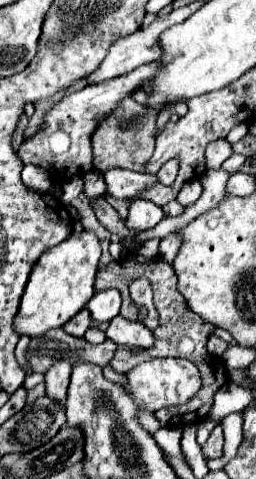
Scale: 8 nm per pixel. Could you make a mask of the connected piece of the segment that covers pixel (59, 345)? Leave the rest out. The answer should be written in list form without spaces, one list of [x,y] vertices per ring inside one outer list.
[[[63,328],[51,330],[47,336],[31,338],[27,348],[27,362],[31,372],[45,372],[55,360],[69,358],[71,364],[75,362],[93,362],[99,366],[109,364],[117,350],[117,344],[111,340],[105,340],[99,346],[89,344],[83,338],[69,336]]]

